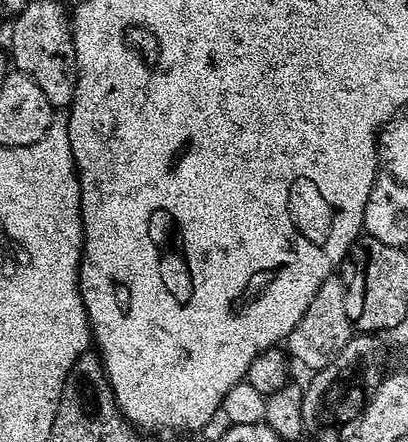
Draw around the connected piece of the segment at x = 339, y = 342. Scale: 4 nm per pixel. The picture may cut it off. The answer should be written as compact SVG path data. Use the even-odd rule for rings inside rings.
M332 276L317 290L317 296L309 302L305 316L285 339L285 350L296 363L308 366L311 372L323 372L342 355L343 349L353 337L353 323L347 314L347 287L344 279Z

